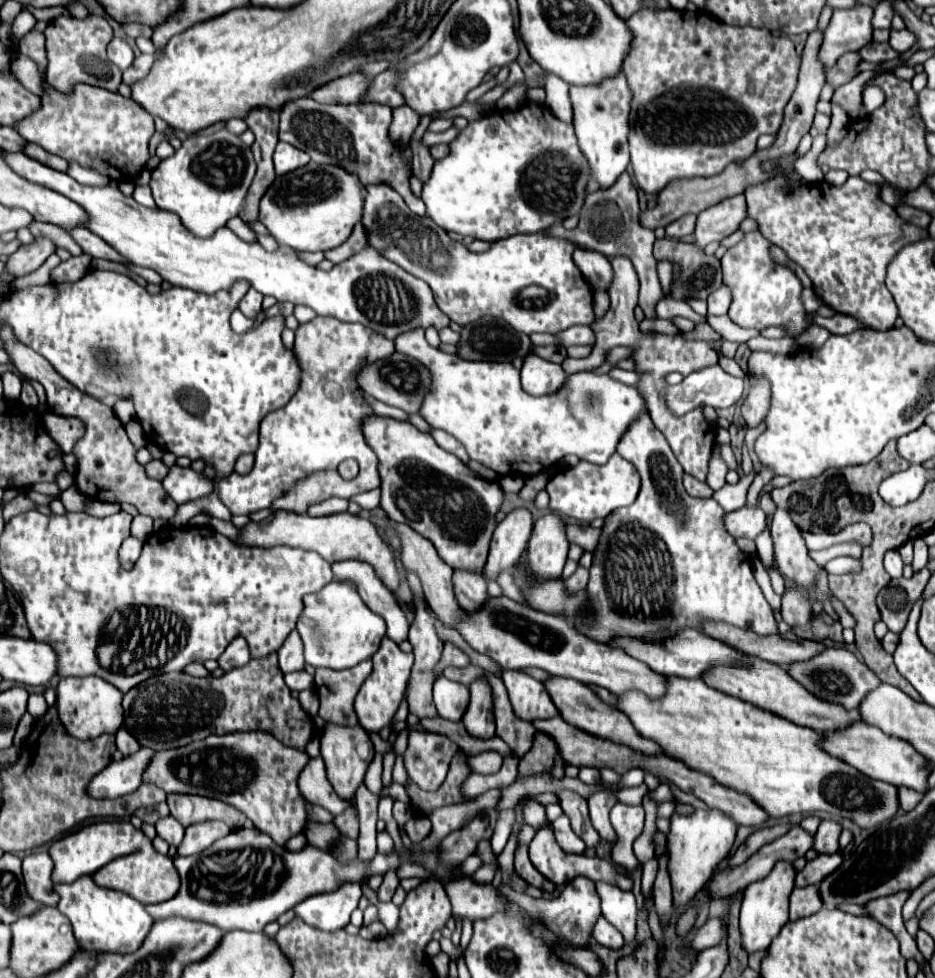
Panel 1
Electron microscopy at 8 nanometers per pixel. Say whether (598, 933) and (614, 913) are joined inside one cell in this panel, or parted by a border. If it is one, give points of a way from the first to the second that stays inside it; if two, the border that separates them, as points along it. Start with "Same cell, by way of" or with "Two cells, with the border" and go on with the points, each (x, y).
Two cells, with the border (601, 914), (613, 927), (620, 931), (620, 934), (624, 937), (624, 942)

